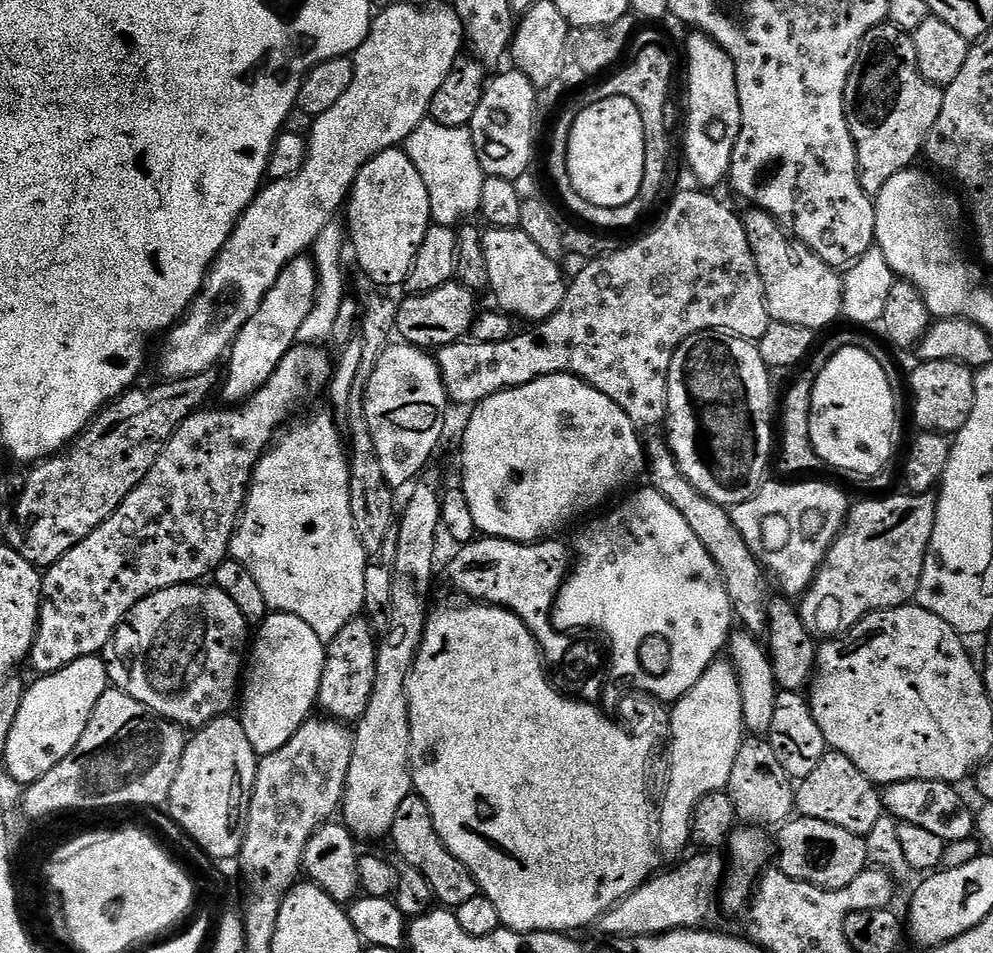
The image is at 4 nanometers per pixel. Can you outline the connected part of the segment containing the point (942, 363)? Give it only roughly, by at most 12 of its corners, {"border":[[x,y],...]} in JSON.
{"border":[[917,363],[908,388],[920,432],[955,434],[974,410],[976,372]]}

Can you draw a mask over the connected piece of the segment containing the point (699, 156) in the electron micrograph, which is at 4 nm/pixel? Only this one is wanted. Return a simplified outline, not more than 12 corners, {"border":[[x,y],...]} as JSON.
{"border":[[688,40],[684,152],[712,190],[740,133],[734,62]]}

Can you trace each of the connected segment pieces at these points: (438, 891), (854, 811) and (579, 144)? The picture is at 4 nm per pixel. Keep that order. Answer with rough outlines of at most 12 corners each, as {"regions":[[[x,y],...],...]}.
{"regions":[[[410,795],[391,840],[423,874],[433,897],[454,910],[478,894],[450,854],[430,806]],[[841,752],[795,785],[800,816],[868,836],[881,789]],[[630,98],[579,109],[574,192],[594,207],[641,198],[642,114]]]}

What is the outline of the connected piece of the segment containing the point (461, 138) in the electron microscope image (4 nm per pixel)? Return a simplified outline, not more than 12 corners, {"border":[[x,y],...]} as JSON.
{"border":[[426,118],[404,151],[435,225],[479,211],[484,171],[469,127]]}

